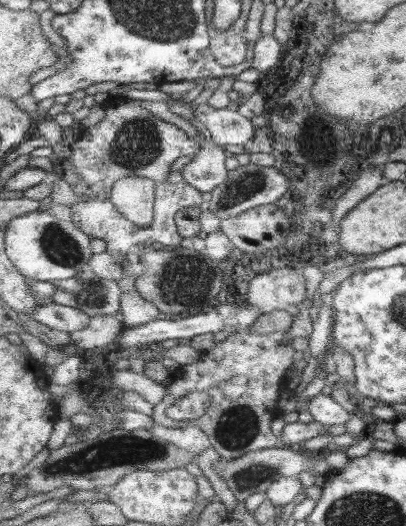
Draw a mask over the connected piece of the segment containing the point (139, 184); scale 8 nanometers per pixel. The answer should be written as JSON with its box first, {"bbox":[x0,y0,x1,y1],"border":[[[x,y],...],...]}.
{"bbox":[113,177,157,227],"border":[[[125,177],[116,183],[113,200],[130,221],[150,227],[155,220],[157,183],[149,177]]]}

